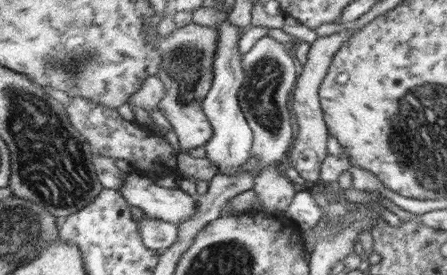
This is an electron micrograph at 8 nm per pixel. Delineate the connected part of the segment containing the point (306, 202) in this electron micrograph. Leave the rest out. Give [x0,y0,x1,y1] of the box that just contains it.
[282,191,321,233]

